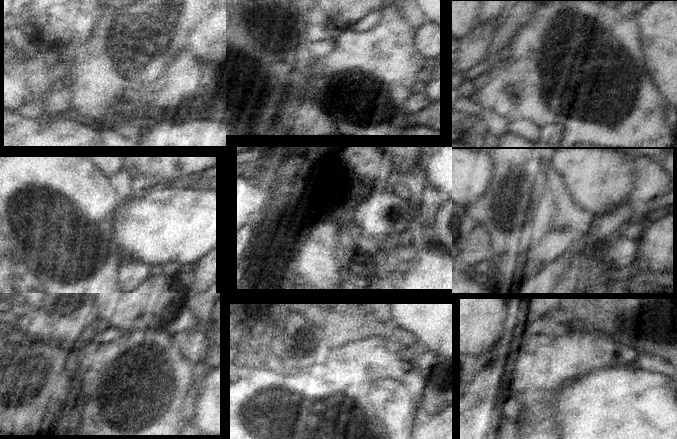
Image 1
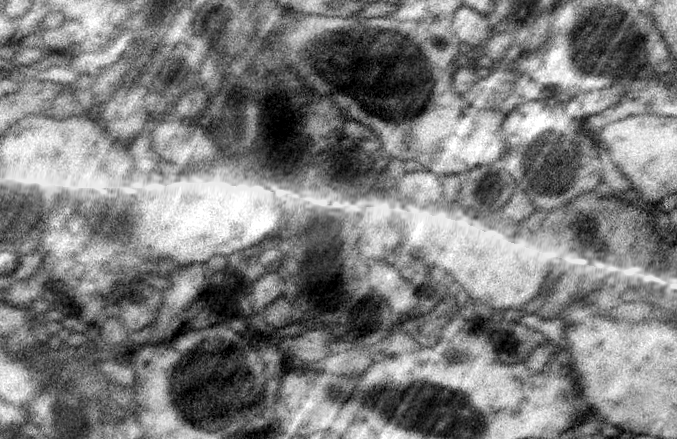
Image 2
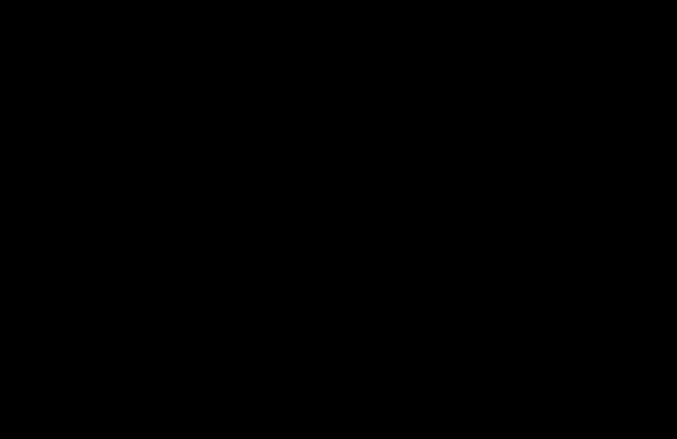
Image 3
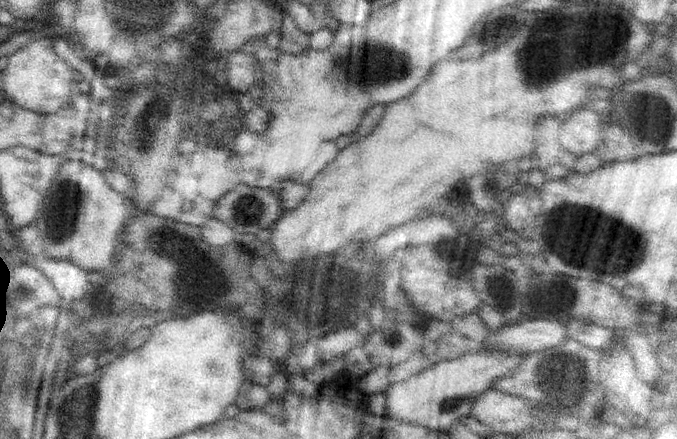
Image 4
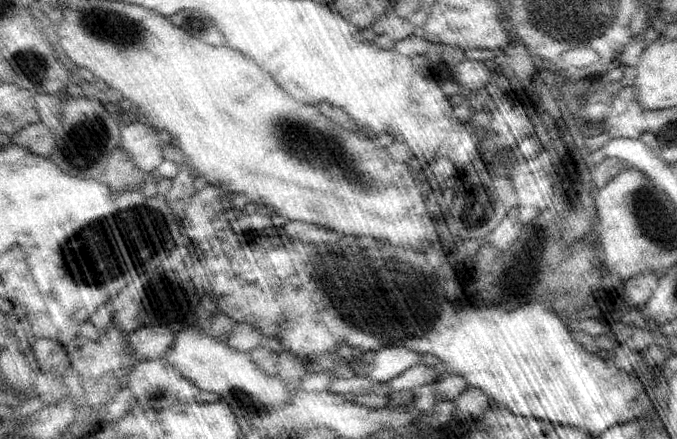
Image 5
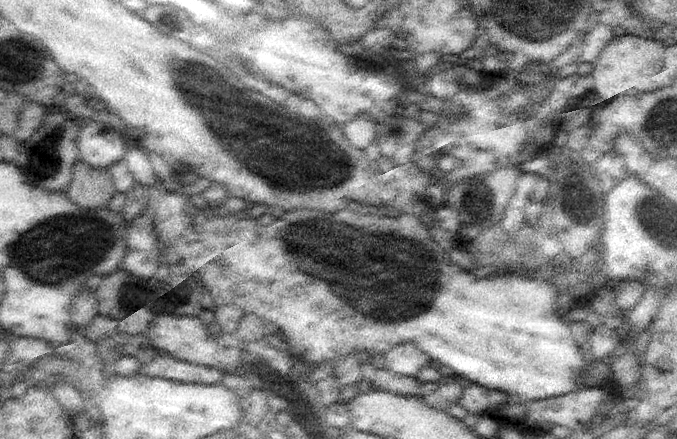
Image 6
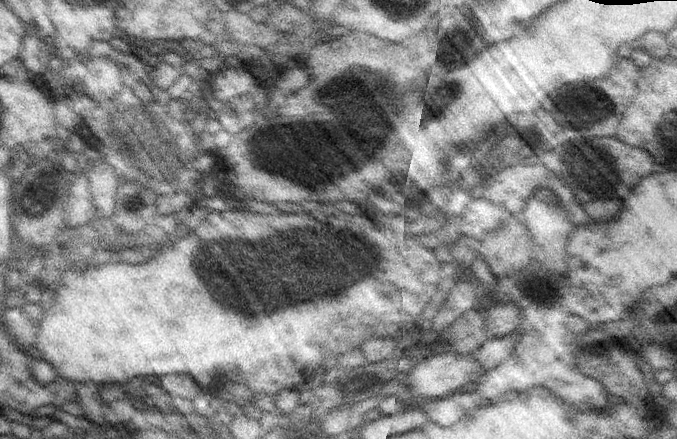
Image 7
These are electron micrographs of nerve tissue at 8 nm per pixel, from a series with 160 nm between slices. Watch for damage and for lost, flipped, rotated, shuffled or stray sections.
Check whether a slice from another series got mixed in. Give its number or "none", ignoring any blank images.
none

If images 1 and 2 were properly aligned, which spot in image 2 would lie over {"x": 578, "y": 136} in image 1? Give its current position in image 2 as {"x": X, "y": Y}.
{"x": 606, "y": 107}

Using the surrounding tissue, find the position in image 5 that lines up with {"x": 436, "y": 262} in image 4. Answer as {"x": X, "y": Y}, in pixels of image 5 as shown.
{"x": 266, "y": 265}

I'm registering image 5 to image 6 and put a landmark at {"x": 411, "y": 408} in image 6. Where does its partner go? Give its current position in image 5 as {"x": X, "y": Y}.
{"x": 414, "y": 416}

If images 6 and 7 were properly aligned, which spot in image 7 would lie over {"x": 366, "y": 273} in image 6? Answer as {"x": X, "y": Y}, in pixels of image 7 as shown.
{"x": 260, "y": 288}

